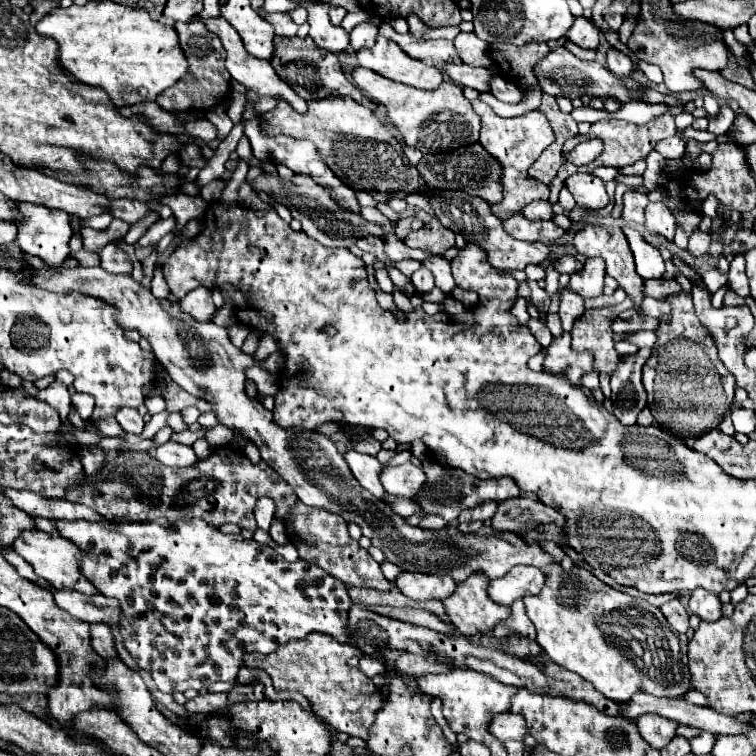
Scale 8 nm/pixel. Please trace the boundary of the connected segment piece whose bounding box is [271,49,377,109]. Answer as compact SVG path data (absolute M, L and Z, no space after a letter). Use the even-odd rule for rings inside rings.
M305 49L305 55L299 59L295 59L293 55L289 57L291 53L289 51L279 51L275 55L275 59L271 61L273 69L277 71L277 75L281 75L281 79L285 79L289 83L289 87L293 87L293 91L297 95L301 95L305 101L311 101L311 99L329 99L329 97L349 97L369 109L377 109L377 105L367 99L363 95L361 89L357 89L343 73L341 69L341 63L337 59L337 55L325 51L325 49Z

